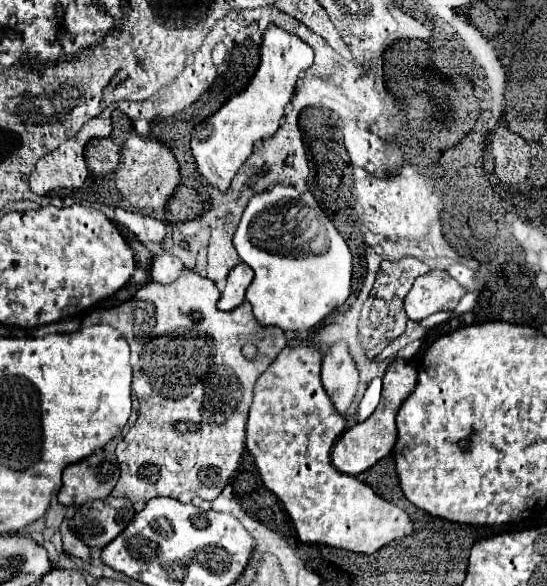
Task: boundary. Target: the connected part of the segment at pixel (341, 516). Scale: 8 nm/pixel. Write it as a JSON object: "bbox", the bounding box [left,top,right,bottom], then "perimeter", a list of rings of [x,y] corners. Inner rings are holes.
{"bbox":[246,344,414,554],"perimeter":[[[298,344],[296,348],[286,346],[276,356],[272,366],[268,366],[254,388],[254,402],[248,416],[246,448],[256,460],[264,486],[282,500],[299,540],[304,544],[326,544],[352,552],[374,554],[384,544],[410,534],[414,528],[402,508],[376,494],[366,482],[354,476],[340,474],[332,466],[330,452],[334,442],[346,428],[346,416],[340,416],[340,412],[334,410],[332,400],[320,380],[320,366],[322,350],[310,344]]]}

